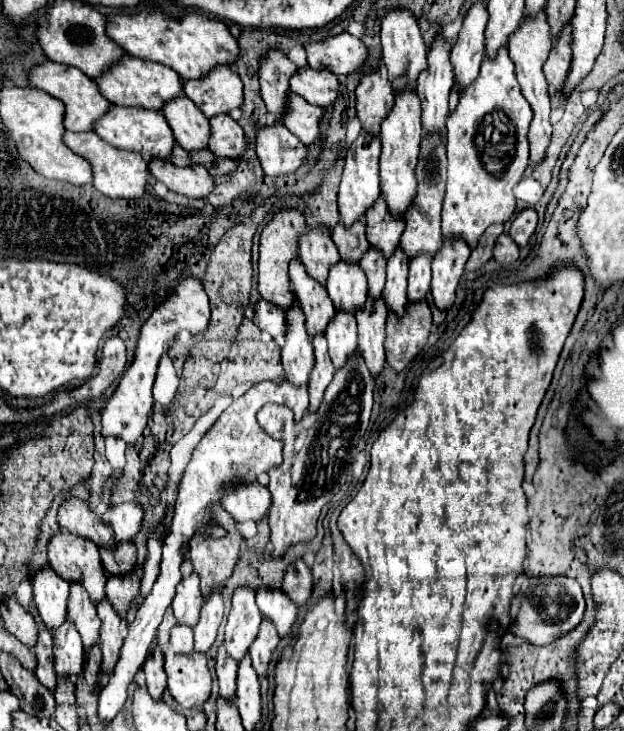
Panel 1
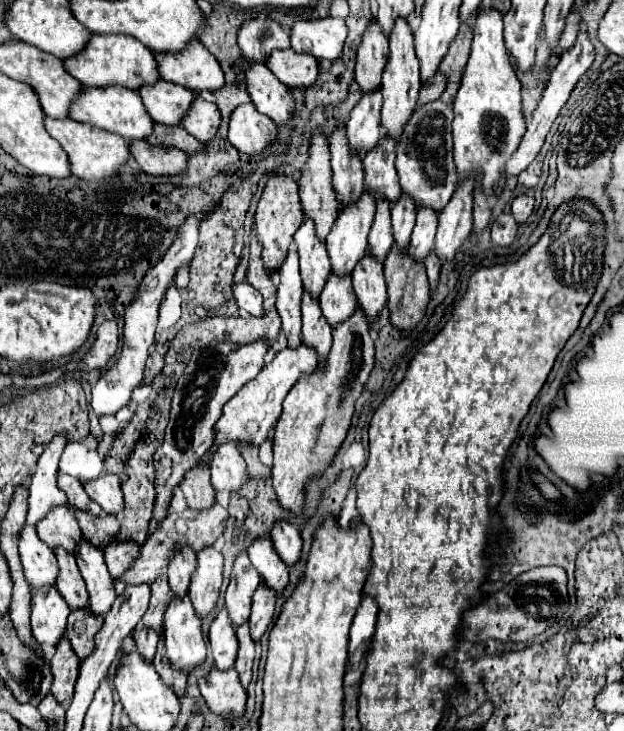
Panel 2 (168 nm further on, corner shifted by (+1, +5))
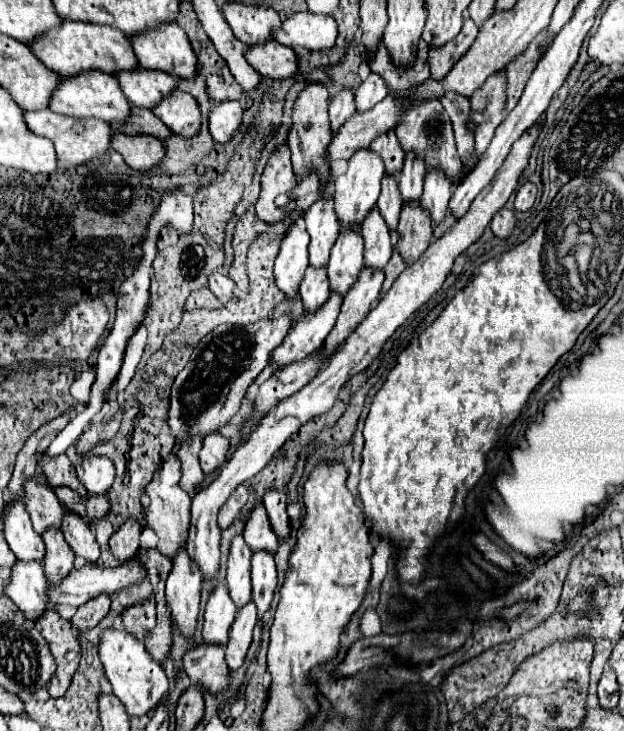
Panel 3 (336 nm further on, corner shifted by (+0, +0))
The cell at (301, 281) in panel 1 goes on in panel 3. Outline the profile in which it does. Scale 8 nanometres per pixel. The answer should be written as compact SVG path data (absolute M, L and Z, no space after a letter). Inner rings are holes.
M316 200L306 212L306 230L310 234L310 264L322 266L330 258L330 250L340 232L340 222L336 222L336 210L332 200Z

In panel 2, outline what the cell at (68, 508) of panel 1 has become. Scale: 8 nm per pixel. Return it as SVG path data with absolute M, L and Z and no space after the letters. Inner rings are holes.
M59 475L57 477L57 487L67 495L67 507L79 509L79 511L89 511L91 499L87 497L83 485L69 475Z

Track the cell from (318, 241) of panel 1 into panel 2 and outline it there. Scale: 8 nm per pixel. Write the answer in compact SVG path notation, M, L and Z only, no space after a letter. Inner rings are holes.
M313 131L311 147L309 147L309 161L303 165L303 175L299 179L299 197L301 197L301 209L305 219L311 219L315 223L315 235L325 241L325 237L331 233L335 225L335 217L339 215L339 207L335 201L335 191L331 185L331 163L329 163L329 145L321 131Z

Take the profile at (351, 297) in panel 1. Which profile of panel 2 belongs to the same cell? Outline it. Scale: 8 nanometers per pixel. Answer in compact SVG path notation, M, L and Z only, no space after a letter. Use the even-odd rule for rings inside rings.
M363 191L359 201L343 209L335 221L335 229L327 237L327 253L331 271L339 277L351 275L367 249L367 233L375 215L375 199Z

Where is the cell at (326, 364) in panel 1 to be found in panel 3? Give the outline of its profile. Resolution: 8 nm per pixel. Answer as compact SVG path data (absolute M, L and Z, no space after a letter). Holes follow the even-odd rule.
M308 266L302 282L300 282L300 296L304 302L306 310L316 310L318 306L322 306L328 296L330 296L330 286L328 286L328 274L326 274L326 266L314 268Z

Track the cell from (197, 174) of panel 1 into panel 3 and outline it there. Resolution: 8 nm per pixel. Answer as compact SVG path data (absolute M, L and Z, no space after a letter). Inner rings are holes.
M112 134L112 148L124 158L124 162L134 170L146 170L158 164L164 158L162 140L152 138L148 134Z

